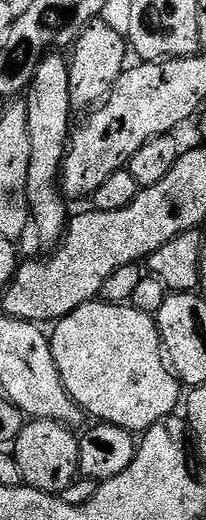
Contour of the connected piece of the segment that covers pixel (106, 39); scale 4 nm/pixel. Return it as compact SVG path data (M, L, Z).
M103 20L92 21L80 33L69 53L69 99L75 111L87 111L106 101L128 64L129 42L126 36Z

